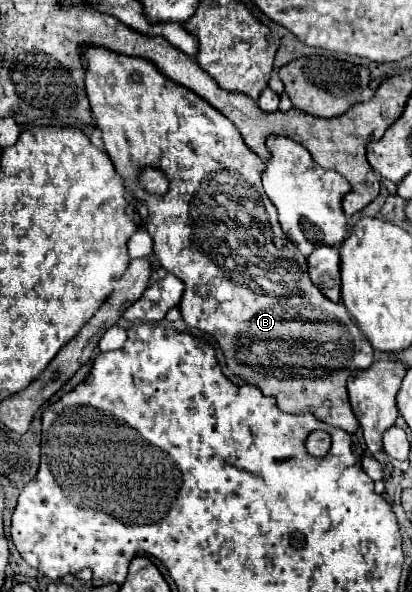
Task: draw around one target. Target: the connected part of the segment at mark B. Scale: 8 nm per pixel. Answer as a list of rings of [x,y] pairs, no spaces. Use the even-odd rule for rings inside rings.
[[[84,48],[84,58],[86,58],[86,92],[90,98],[90,106],[92,106],[92,114],[94,120],[98,124],[98,128],[102,130],[102,140],[106,144],[106,152],[110,156],[110,160],[114,162],[116,172],[124,178],[124,184],[128,186],[128,190],[134,194],[134,198],[138,200],[138,204],[148,208],[148,216],[142,220],[142,226],[148,230],[148,234],[152,236],[154,242],[154,254],[160,262],[162,268],[166,268],[170,274],[178,276],[184,282],[184,294],[182,300],[178,304],[180,314],[184,318],[184,322],[190,328],[198,328],[202,332],[208,332],[218,346],[222,348],[224,356],[226,356],[226,364],[228,368],[240,376],[242,380],[246,380],[248,384],[254,384],[256,388],[262,390],[264,396],[274,396],[276,398],[276,406],[284,412],[290,414],[304,414],[310,412],[314,414],[318,420],[324,420],[330,426],[342,428],[348,434],[354,434],[358,430],[358,420],[350,408],[348,402],[348,392],[346,392],[346,382],[348,376],[356,370],[364,370],[372,364],[372,356],[374,350],[370,346],[370,342],[364,338],[364,334],[360,332],[356,320],[350,316],[350,312],[344,308],[344,304],[334,304],[330,302],[310,280],[308,276],[308,266],[306,266],[306,258],[302,256],[302,252],[296,248],[296,244],[292,244],[292,240],[288,240],[288,236],[282,232],[280,224],[278,224],[278,214],[274,204],[270,202],[270,198],[266,196],[264,188],[262,188],[262,172],[266,170],[266,164],[262,162],[262,158],[258,154],[254,154],[242,140],[238,128],[220,112],[216,112],[216,108],[212,108],[208,102],[200,100],[200,96],[196,96],[192,90],[174,84],[172,80],[164,78],[164,74],[160,74],[156,70],[156,66],[144,58],[132,58],[132,56],[124,56],[124,54],[114,54],[106,48]],[[144,168],[156,168],[162,170],[168,178],[168,192],[158,196],[158,194],[150,194],[146,192],[140,182],[138,176]],[[290,372],[294,372],[296,376],[290,378]]]

